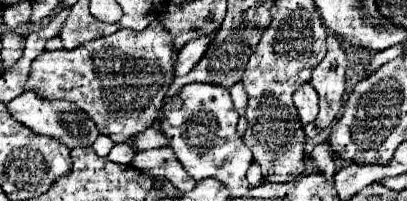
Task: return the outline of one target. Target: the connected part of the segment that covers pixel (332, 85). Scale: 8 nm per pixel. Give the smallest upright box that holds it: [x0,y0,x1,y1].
[304,34,346,138]

